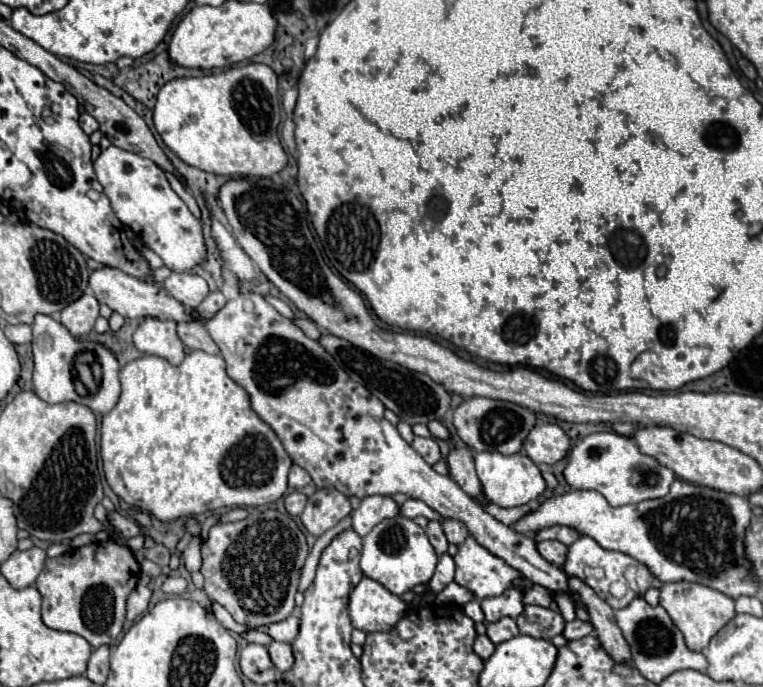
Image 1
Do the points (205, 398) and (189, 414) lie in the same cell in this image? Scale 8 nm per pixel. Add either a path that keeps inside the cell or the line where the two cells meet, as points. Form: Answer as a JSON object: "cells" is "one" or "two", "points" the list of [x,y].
{"cells":"one","points":[[195,406]]}

